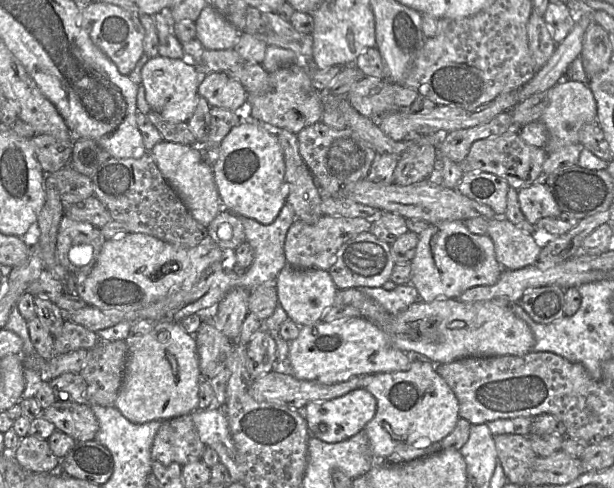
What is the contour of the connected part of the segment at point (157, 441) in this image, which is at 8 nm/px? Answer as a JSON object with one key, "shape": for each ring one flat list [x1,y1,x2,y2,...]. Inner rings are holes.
{"shape":[[191,414,162,421,151,447,151,458,163,464,176,462,181,466,202,459,206,445,200,440]]}

